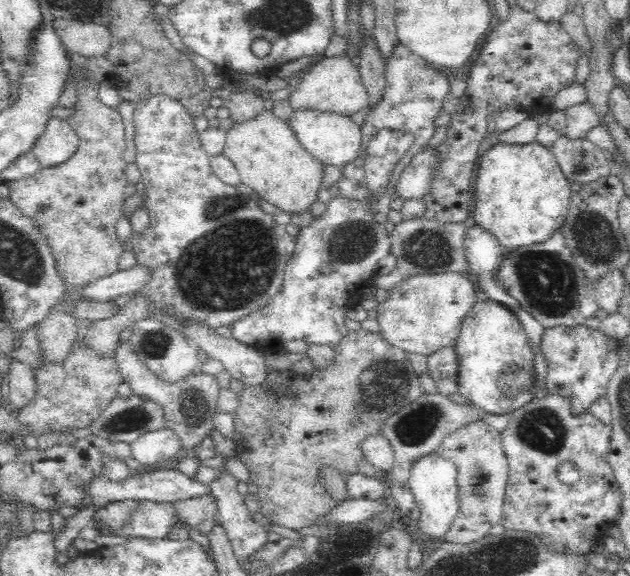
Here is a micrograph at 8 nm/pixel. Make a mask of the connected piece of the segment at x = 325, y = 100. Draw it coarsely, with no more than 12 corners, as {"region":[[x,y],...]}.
{"region":[[324,57],[302,74],[294,113],[350,117],[367,107],[357,65]]}

